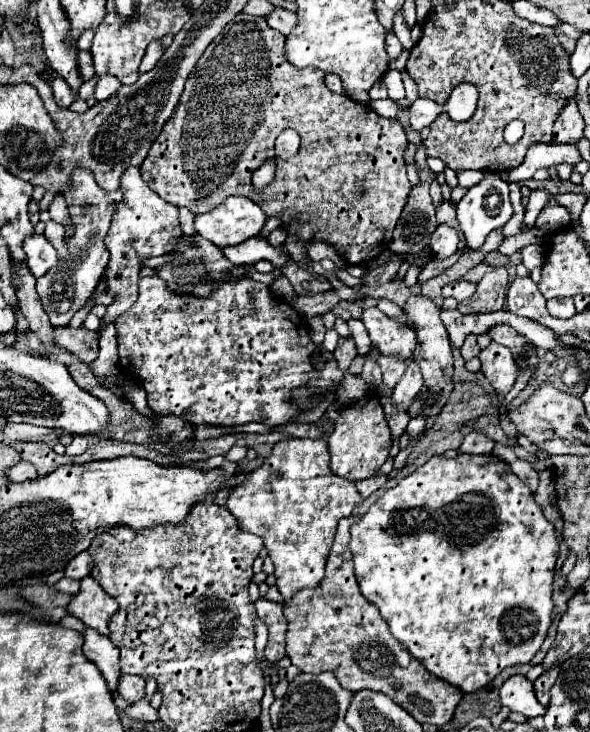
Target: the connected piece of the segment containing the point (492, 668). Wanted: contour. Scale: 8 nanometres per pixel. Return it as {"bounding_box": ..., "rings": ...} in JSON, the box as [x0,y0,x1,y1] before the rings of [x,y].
{"bounding_box":[351,455,559,693],"rings":[[[457,455],[455,459],[431,457],[415,473],[401,479],[395,487],[387,489],[371,509],[351,527],[351,553],[355,563],[357,581],[361,593],[367,601],[379,607],[383,619],[389,623],[391,633],[409,649],[409,653],[425,665],[425,669],[451,685],[459,687],[463,693],[473,693],[483,689],[493,681],[505,667],[517,663],[529,663],[539,651],[543,639],[547,637],[549,625],[553,621],[553,579],[555,579],[555,561],[559,555],[559,543],[555,537],[555,527],[545,519],[543,509],[535,503],[533,491],[519,481],[509,465],[495,455]]]}

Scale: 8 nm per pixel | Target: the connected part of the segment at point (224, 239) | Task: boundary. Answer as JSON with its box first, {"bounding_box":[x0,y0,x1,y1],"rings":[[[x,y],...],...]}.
{"bounding_box":[195,197,267,247],"rings":[[[229,197],[217,209],[195,217],[195,231],[217,247],[233,247],[257,237],[267,215],[249,197]]]}

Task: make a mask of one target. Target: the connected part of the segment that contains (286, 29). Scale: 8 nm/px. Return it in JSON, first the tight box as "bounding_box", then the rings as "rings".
{"bounding_box":[267,7,297,37],"rings":[[[277,7],[275,13],[271,13],[271,17],[267,17],[267,23],[269,23],[271,29],[277,29],[281,35],[289,37],[291,31],[297,27],[297,15]]]}

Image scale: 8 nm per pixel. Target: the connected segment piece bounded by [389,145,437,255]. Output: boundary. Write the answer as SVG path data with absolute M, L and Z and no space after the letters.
M419 145L415 153L415 163L419 169L419 185L411 189L403 213L393 231L393 241L389 245L393 253L411 253L411 255L421 253L429 245L429 237L437 227L435 209L429 195L433 173L425 159L427 159L425 149L423 145Z

